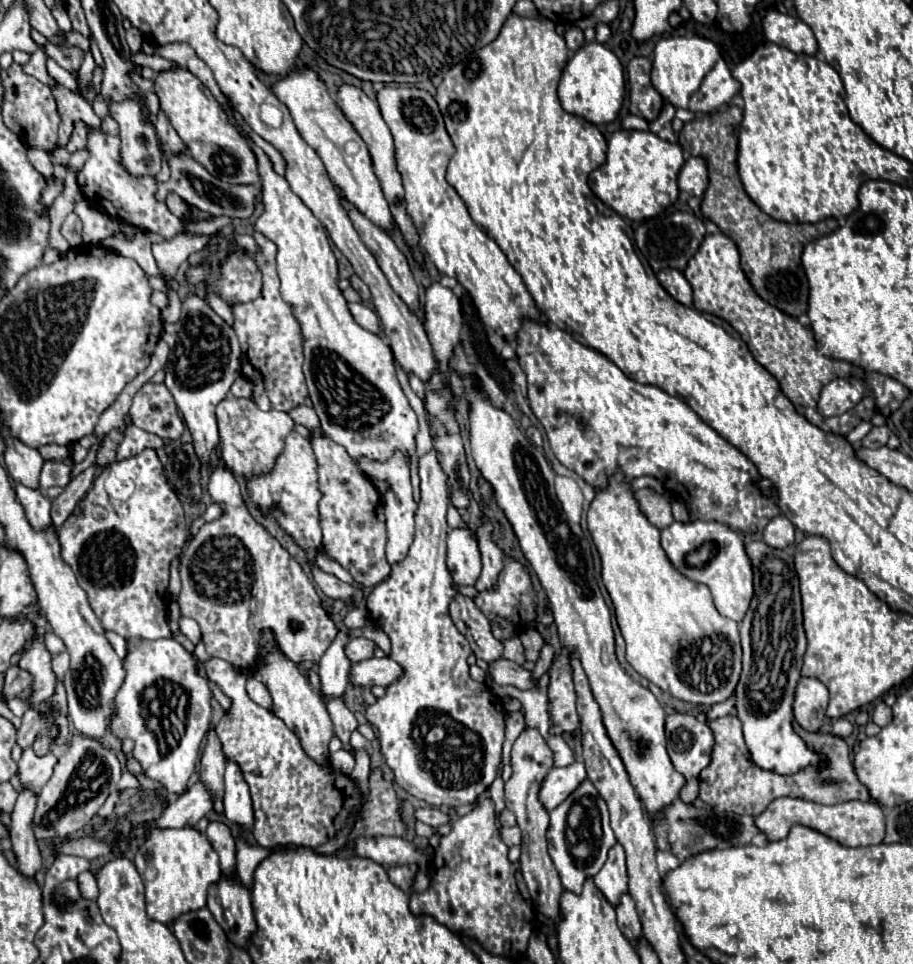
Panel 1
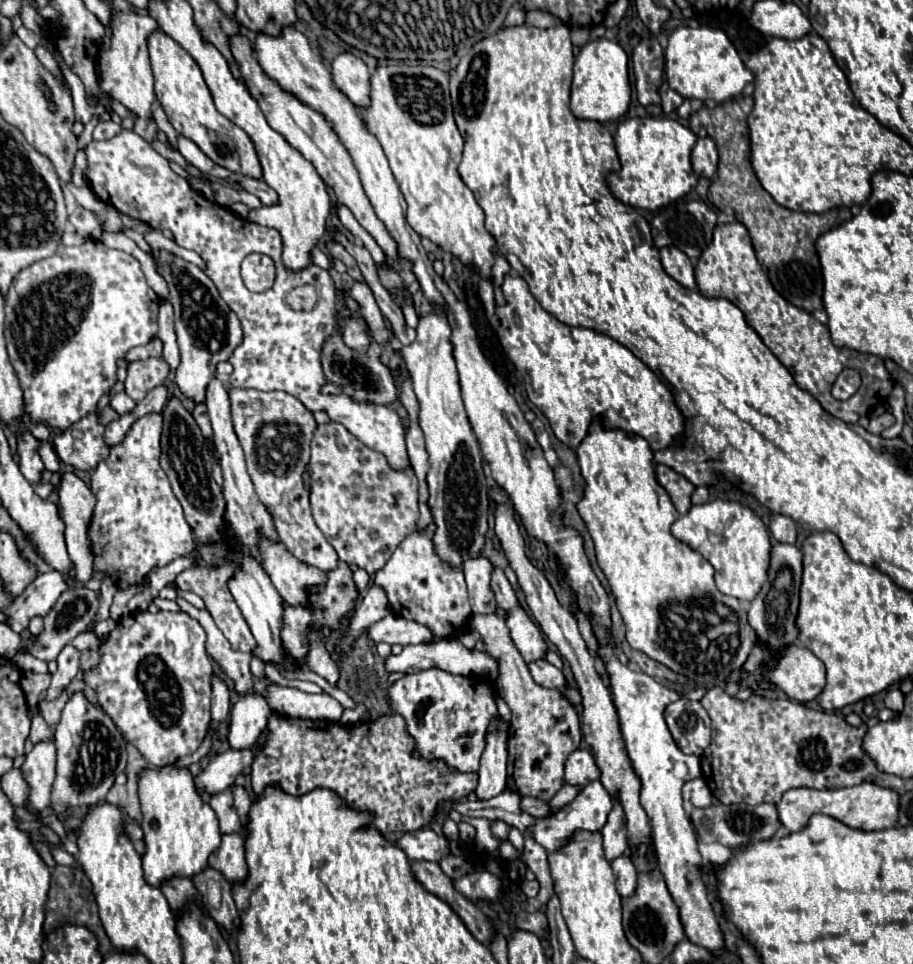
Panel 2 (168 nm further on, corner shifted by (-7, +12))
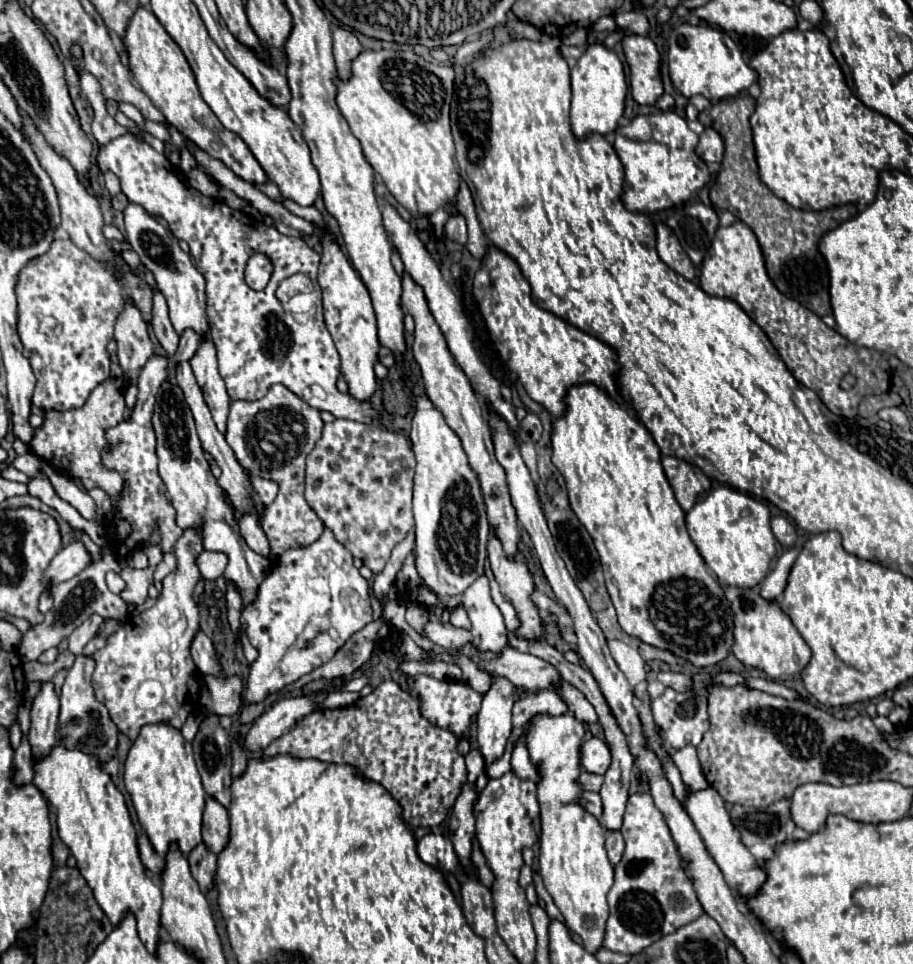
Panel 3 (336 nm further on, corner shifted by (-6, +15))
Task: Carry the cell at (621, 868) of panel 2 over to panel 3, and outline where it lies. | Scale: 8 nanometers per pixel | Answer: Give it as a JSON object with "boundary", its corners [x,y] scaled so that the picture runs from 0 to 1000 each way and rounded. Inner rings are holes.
{"boundary":[[[665,864],[665,885],[667,885],[667,893],[669,897],[674,899],[676,893],[680,893],[680,885],[685,883],[685,874],[682,874],[682,868],[680,864]]]}

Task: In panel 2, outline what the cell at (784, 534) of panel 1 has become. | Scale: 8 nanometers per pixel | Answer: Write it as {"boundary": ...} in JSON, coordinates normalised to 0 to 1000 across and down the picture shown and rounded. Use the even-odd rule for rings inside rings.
{"boundary":[[[859,533],[843,535],[843,552],[852,562],[859,562],[859,564],[872,562],[872,541]]]}

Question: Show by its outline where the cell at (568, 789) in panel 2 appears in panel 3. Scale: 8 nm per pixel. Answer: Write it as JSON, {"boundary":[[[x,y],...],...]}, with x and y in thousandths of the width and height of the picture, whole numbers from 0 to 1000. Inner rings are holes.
{"boundary":[[[636,800],[636,804],[634,804],[632,810],[636,810],[636,818],[639,821],[656,821],[658,812],[660,812],[660,806],[643,802],[643,800]]]}

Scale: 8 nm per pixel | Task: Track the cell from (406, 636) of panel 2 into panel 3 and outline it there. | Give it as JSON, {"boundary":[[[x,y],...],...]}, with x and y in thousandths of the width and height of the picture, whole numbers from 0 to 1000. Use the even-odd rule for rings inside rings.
{"boundary":[[[470,644],[463,650],[463,661],[487,673],[498,673],[498,671],[505,671],[512,665],[516,665],[514,655],[501,652],[494,646],[485,646],[485,644]]]}

